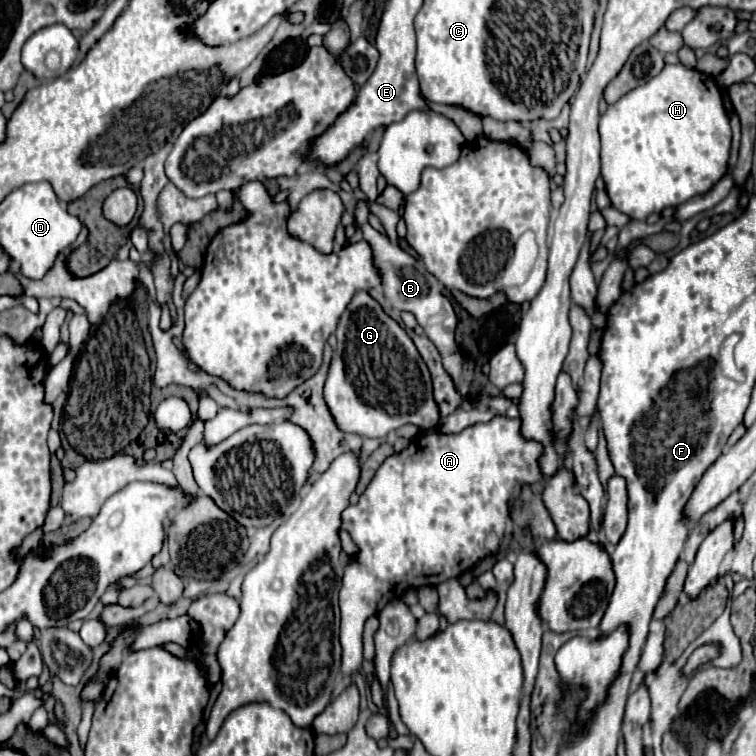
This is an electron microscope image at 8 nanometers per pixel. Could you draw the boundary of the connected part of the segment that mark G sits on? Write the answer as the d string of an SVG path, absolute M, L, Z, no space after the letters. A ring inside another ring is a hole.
M356 291L348 303L338 321L336 337L338 345L330 361L324 401L340 431L368 439L386 437L408 423L426 429L438 425L440 415L432 399L432 381L426 363L420 359L406 331L366 291Z

